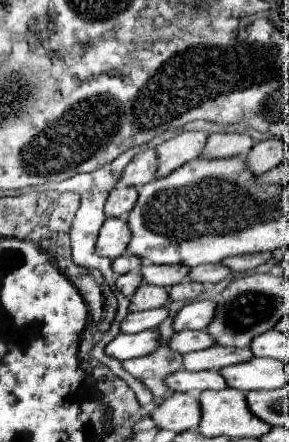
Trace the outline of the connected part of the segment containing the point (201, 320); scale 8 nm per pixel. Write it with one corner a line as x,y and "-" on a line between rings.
211,300
189,302
177,312
177,316
173,320
173,328
175,328
175,332
205,330
207,322
211,322
211,314
215,314
215,302
211,302

